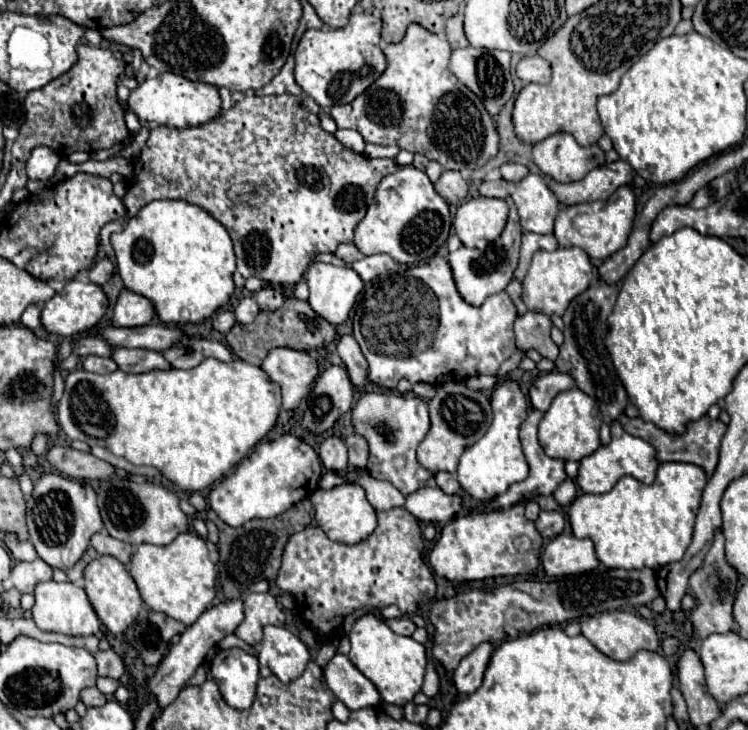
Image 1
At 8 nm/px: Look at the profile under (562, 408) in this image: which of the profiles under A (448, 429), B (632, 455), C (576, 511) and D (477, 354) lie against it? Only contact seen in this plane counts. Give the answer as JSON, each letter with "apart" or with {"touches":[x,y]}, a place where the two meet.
{"A":"apart","B":{"touches":[590,453]},"C":"apart","D":"apart"}

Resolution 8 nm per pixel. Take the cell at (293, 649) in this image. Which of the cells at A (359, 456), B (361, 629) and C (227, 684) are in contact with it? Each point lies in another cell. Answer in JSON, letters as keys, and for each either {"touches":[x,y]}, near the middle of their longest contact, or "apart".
{"A":"apart","B":"apart","C":{"touches":[257,658]}}

